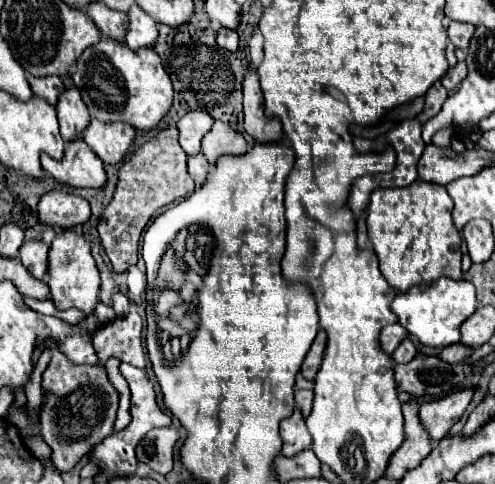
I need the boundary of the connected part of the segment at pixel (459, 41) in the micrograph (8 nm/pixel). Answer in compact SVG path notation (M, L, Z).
M450 22L450 26L448 26L448 38L450 38L450 42L456 44L456 48L466 50L470 40L472 40L472 34L474 34L474 26L472 24Z

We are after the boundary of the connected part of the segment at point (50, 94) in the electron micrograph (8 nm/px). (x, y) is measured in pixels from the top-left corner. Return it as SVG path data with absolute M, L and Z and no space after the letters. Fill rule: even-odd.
M30 76L28 80L32 86L32 92L46 98L50 104L56 104L58 94L64 90L60 76Z

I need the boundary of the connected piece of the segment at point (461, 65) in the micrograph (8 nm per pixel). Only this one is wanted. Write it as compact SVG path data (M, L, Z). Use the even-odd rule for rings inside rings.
M458 62L454 68L448 70L448 74L442 78L442 86L446 90L454 90L464 78L466 78L468 70L466 70L466 62Z

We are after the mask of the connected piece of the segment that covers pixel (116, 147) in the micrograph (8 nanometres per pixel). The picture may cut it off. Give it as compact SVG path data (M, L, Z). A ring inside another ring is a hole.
M90 120L86 132L82 132L84 142L106 162L116 164L122 160L126 150L132 146L136 130L130 124L100 124L100 120Z

